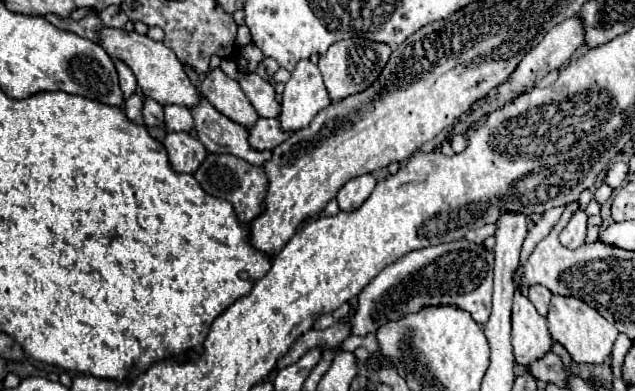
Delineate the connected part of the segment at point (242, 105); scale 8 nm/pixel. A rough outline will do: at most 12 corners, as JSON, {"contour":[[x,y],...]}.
{"contour":[[212,69],[200,91],[220,113],[244,127],[258,119],[238,81]]}

